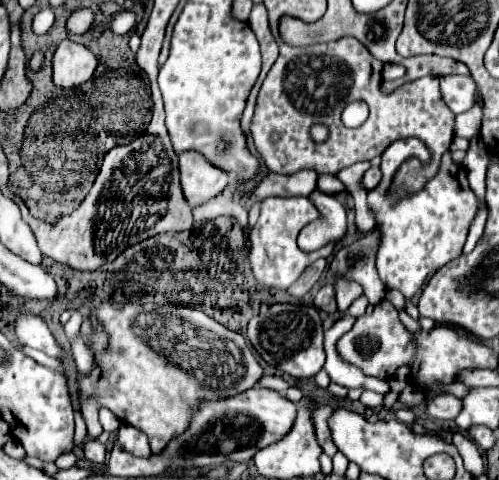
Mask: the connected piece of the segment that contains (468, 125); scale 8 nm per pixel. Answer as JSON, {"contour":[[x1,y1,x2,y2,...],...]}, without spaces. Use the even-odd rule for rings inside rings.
{"contour":[[478,107,478,113,476,115,458,115,456,117,456,135,458,137,476,137,480,133,480,123,482,123,482,109]]}

